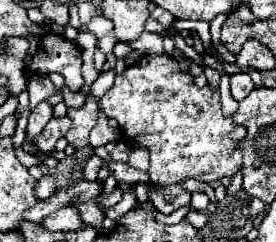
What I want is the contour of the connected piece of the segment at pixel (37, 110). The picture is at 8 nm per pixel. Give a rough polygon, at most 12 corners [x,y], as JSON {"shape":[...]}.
{"shape":[[47,102],[37,104],[29,114],[27,140],[41,134],[53,118],[53,108]]}

